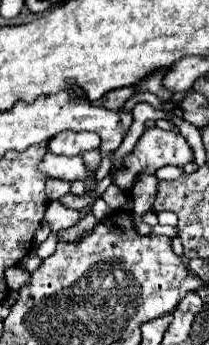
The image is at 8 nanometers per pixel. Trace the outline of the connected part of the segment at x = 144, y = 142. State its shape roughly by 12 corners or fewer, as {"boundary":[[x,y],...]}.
{"boundary":[[149,128],[125,156],[115,184],[131,190],[141,172],[191,162],[181,134]]}

